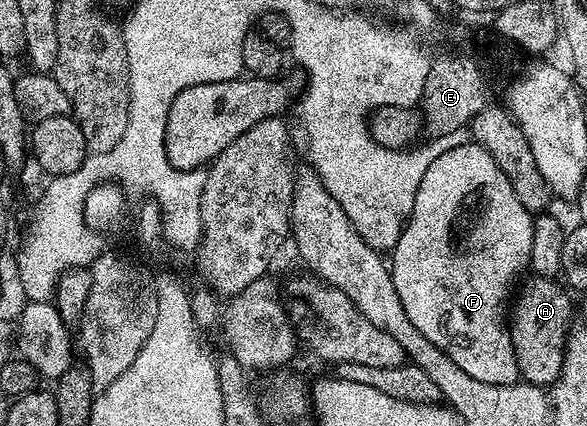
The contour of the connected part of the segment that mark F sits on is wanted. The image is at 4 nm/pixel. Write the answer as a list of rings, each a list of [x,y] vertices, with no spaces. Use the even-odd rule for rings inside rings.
[[[468,143],[468,145],[455,145],[452,149],[445,150],[444,153],[441,151],[435,153],[433,163],[429,163],[429,171],[425,171],[425,179],[421,179],[421,187],[417,187],[417,199],[413,199],[413,211],[407,219],[407,224],[403,226],[395,248],[390,250],[389,268],[393,287],[397,287],[397,295],[401,295],[401,307],[405,307],[405,315],[409,315],[409,323],[413,323],[413,327],[417,327],[417,331],[421,331],[421,335],[425,335],[429,343],[436,345],[446,357],[453,363],[457,363],[457,367],[461,367],[465,375],[479,379],[481,383],[514,385],[520,380],[509,328],[509,298],[516,288],[515,280],[518,279],[519,272],[528,268],[529,247],[533,247],[534,230],[532,213],[525,207],[521,207],[517,195],[513,195],[513,187],[509,187],[509,179],[505,179],[505,171],[497,167],[493,155],[489,155],[485,147]]]

